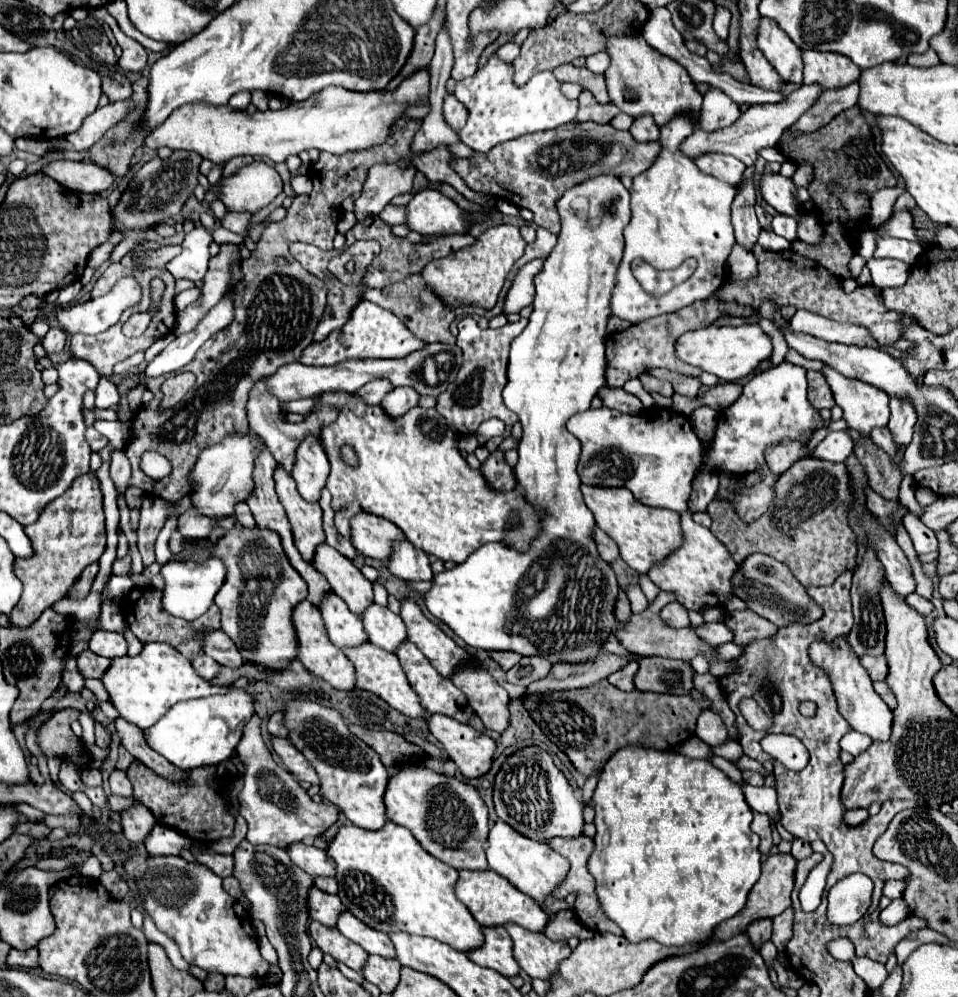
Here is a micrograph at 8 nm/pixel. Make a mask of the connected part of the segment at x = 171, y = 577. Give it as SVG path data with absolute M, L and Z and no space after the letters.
M210 557L200 561L170 561L162 565L160 575L166 581L164 599L162 599L162 605L166 607L166 611L174 617L194 621L200 615L204 615L208 607L214 603L214 595L220 591L220 587L226 581L226 567L220 557Z

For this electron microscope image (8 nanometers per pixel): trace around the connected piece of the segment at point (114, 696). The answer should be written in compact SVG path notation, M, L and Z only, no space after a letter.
M146 643L142 653L136 657L126 655L122 659L112 659L112 667L102 677L102 683L110 693L110 701L118 709L120 717L140 729L150 727L150 723L154 723L162 713L180 701L228 691L228 687L218 687L202 679L190 661L168 643Z

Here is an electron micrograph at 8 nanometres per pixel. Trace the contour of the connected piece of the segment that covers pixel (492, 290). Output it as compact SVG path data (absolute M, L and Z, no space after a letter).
M514 225L490 227L472 245L462 247L460 251L448 257L430 261L424 267L422 277L426 279L426 283L434 287L434 291L438 291L438 295L442 295L442 299L446 299L446 303L450 303L450 307L474 305L482 309L492 309L498 301L508 271L512 269L514 261L522 257L524 247L526 241L522 239L518 227Z

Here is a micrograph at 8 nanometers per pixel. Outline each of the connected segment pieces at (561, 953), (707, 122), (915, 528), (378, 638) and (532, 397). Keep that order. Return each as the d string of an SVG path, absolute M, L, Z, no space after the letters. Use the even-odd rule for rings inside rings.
M506 927L514 941L514 957L522 971L534 979L550 981L558 973L560 961L568 959L568 943L554 943L544 933L532 933L522 927Z
M710 87L704 93L704 101L700 107L700 129L712 133L732 125L740 117L738 105L718 87Z
M912 513L906 515L904 529L908 531L908 535L910 535L910 539L912 539L914 549L916 549L918 555L938 551L938 539L936 539L934 531L932 529L926 529L924 523L916 515L912 515Z
M372 603L362 615L370 643L382 647L384 651L396 653L396 649L408 639L404 621L390 609Z
M602 175L602 177L592 177L592 179L588 179L588 181L584 181L584 183L580 183L580 185L576 185L576 187L572 187L572 189L568 189L560 199L558 199L558 203L556 203L556 209L558 209L558 213L560 213L560 233L558 233L558 241L556 241L556 245L554 245L554 249L552 249L552 253L548 255L548 259L546 259L546 263L544 263L544 271L536 277L536 299L534 299L534 303L532 303L532 315L530 315L530 319L528 319L528 325L526 325L526 329L512 341L512 347L510 347L510 363L508 363L508 383L506 383L506 387L504 387L504 403L506 403L506 407L510 409L510 411L514 411L518 417L520 417L520 423L522 423L522 427L524 427L524 435L522 435L522 439L520 439L520 445L518 445L518 455L520 455L520 459L518 459L518 465L516 465L516 469L514 469L514 473L516 473L516 479L518 479L518 487L522 487L524 489L524 495L526 495L526 501L528 503L532 503L532 505L540 505L540 507L544 507L544 509L548 509L548 517L546 519L542 519L542 533L538 535L538 539L534 539L534 543L532 543L532 547L530 547L530 551L526 551L526 553L518 553L518 551L514 551L514 549L508 549L504 543L488 543L488 545L482 545L476 553L472 553L462 565L456 565L454 569L450 569L450 571L442 571L442 573L438 573L438 575L434 575L432 577L432 587L424 593L424 603L426 603L426 607L428 607L428 611L436 617L436 619L440 619L440 621L444 621L466 645L470 645L470 647L476 647L476 649L484 649L484 651L516 651L516 653L520 653L520 655L548 655L548 659L552 661L552 663L558 663L558 661L566 661L566 663L580 663L580 661L584 661L584 659L594 659L594 655L598 655L598 649L602 649L602 645L604 645L604 641L608 639L608 635L612 633L612 627L616 627L616 625L612 625L610 623L610 619L614 619L612 617L612 609L614 609L614 601L616 601L616 593L618 593L618 581L616 581L616 575L614 575L614 571L612 571L612 567L606 563L606 561L602 561L600 559L600 555L598 555L598 551L596 551L596 543L592 541L592 537L590 537L590 531L592 531L592 527L596 525L594 523L594 515L592 515L592 511L584 505L584 499L582 499L582 491L580 491L580 477L578 477L578 473L576 473L576 463L578 463L578 455L580 455L580 441L572 435L572 433L568 433L568 429L566 429L566 421L574 415L574 413L578 413L578 411L586 411L588 407L590 407L590 403L592 403L592 399L594 399L594 395L598 393L598 389L600 387L604 387L606 385L606 355L604 355L604 349L606 349L606 325L608 325L608 319L612 317L612 309L610 309L610 299L612 299L612 291L614 291L614 287L616 287L616 271L618 271L618 265L620 265L620 259L622 259L622 253L624 253L624 237L622 237L622 231L624 231L624 227L630 223L630 193L628 193L628 189L622 185L622 181L618 179L618 177L612 177L612 175ZM522 579L532 579L532 583L538 583L538 591L530 597L530 599L518 599L518 591L520 591L520 583L522 583ZM514 615L522 615L522 617L526 617L526 625L520 625L520 623L514 623ZM590 615L600 615L600 619L596 621L596 619L590 619ZM596 627L598 627L598 639L590 639L590 635L594 635L594 631L596 631Z

